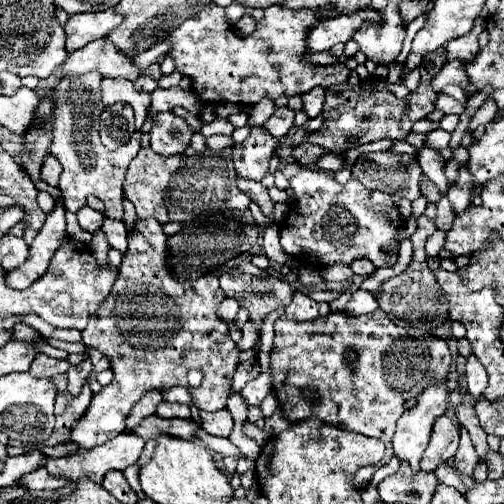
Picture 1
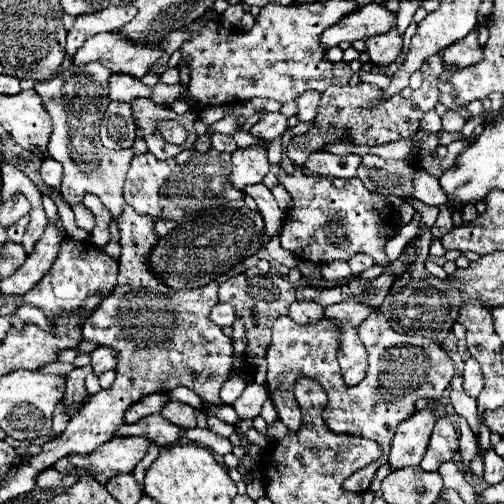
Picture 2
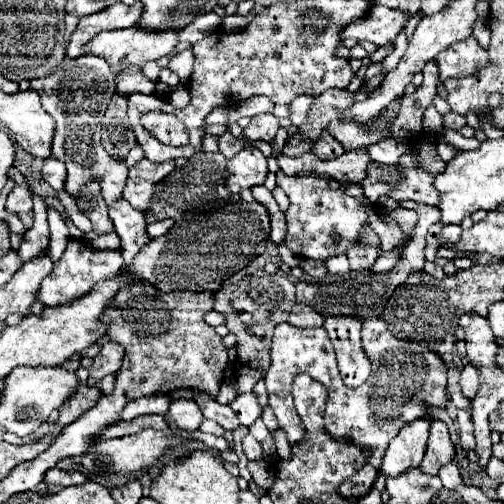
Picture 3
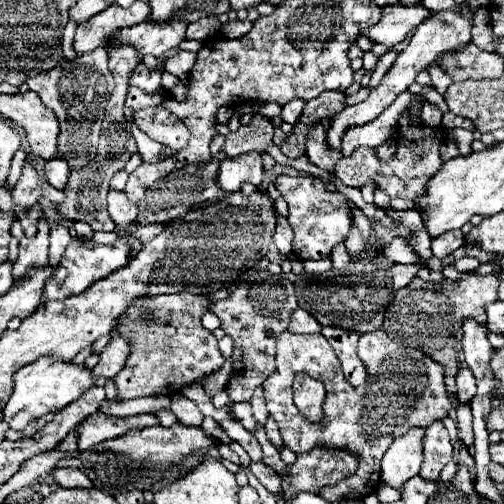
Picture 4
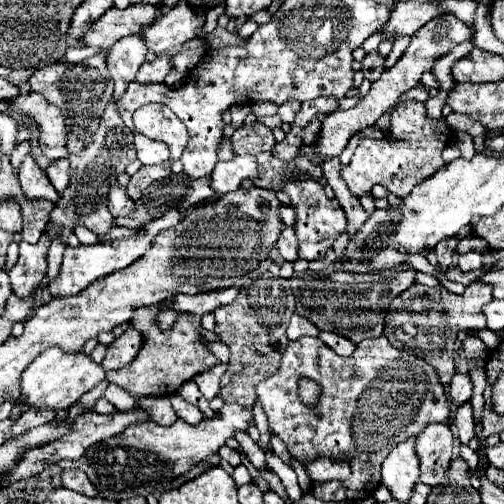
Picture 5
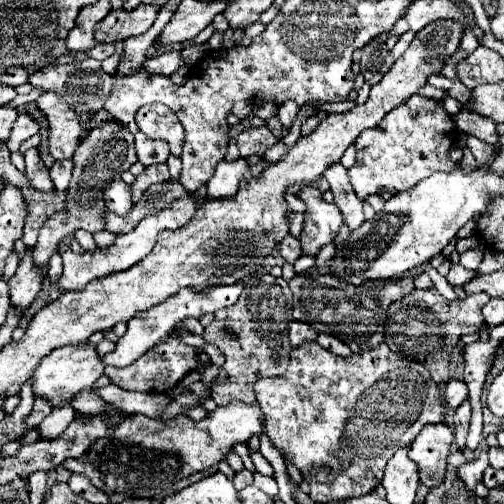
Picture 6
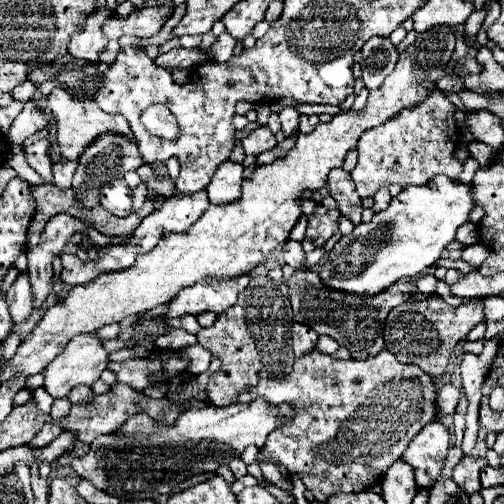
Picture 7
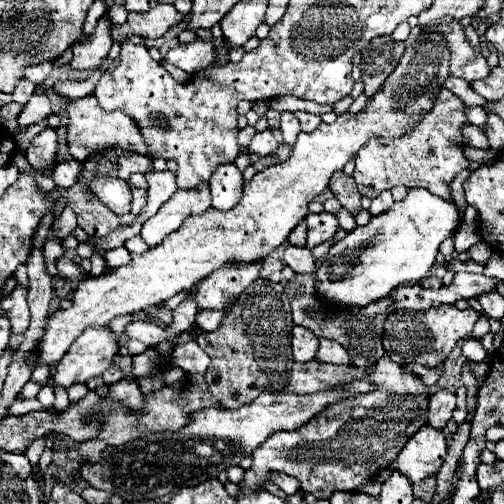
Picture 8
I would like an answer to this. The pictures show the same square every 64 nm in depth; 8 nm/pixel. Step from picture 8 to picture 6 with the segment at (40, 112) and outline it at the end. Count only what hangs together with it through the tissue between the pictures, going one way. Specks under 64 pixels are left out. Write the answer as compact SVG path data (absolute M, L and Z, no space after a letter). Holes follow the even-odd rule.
M20 114L20 116L16 118L16 122L14 122L14 126L12 126L12 134L10 134L8 142L6 142L8 150L10 150L10 152L18 150L20 144L22 144L24 140L28 140L30 136L38 134L38 130L40 130L40 124L38 124L32 116Z

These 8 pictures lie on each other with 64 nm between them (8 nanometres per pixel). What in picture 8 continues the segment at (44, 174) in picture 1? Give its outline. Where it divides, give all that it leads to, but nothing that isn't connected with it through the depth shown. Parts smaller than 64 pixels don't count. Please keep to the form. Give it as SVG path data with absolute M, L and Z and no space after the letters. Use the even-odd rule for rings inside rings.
M66 160L66 162L58 162L56 168L52 170L50 178L56 182L56 186L60 188L70 188L76 184L78 176L80 176L80 162L78 160Z

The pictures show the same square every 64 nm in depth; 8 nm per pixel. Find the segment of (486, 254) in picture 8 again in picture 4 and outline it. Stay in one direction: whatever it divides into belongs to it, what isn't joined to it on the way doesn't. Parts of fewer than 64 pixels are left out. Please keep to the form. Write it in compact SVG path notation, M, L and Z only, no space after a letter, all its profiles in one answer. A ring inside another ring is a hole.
M466 256L466 258L456 260L454 266L456 266L458 272L474 272L474 270L480 266L480 262L478 262L474 256Z

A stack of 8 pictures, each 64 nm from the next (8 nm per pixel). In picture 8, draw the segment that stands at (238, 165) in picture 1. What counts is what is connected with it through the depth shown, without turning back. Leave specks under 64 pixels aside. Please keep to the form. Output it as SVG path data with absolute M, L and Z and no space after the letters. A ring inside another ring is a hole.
M222 164L210 178L212 208L230 210L242 196L242 172L234 164Z

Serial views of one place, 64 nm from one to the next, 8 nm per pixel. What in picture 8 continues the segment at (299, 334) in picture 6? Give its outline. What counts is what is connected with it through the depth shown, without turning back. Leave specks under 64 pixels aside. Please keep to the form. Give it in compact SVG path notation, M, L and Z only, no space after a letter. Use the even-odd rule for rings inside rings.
M294 326L292 330L294 362L308 362L316 356L316 352L318 352L318 338L314 336L314 332L302 326Z

